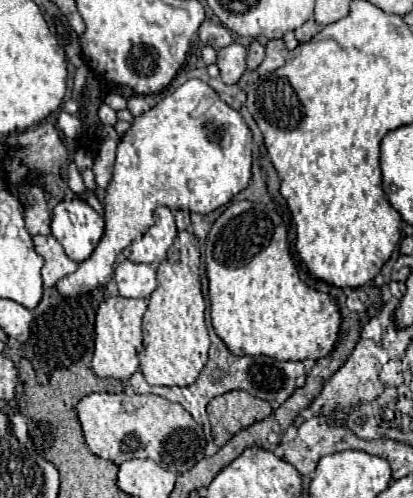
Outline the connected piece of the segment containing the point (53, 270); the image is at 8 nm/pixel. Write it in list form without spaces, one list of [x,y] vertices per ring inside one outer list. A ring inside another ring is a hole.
[[[33,236],[33,244],[35,244],[35,252],[45,258],[45,264],[41,268],[43,286],[53,288],[57,280],[77,270],[77,262],[73,262],[65,254],[63,246],[53,236]]]

